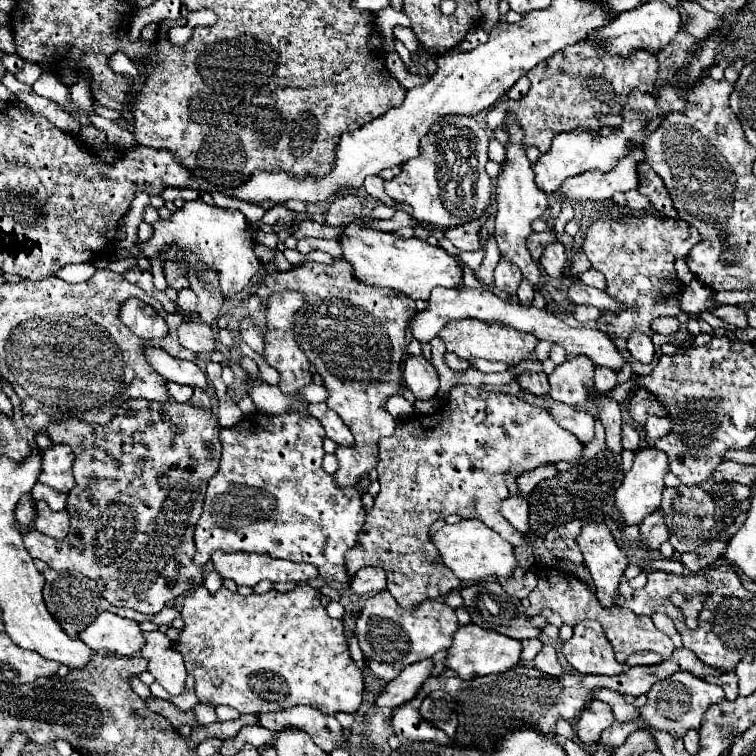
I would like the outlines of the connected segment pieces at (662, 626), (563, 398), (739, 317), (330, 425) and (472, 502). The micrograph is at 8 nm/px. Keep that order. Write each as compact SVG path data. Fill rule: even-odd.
M656 613L651 616L654 625L662 632L667 633L676 647L682 647L681 636L676 630L672 619L662 613Z
M570 356L548 376L550 396L558 402L580 406L594 388L594 362L588 356Z
M718 306L718 308L712 310L712 314L716 318L720 318L722 322L730 324L730 326L736 326L736 328L746 328L748 326L746 312L740 306Z
M310 404L308 414L320 420L320 424L326 428L326 436L330 440L334 440L336 444L342 444L342 446L352 446L354 444L354 438L352 438L350 430L346 428L346 424L326 404Z
M474 386L452 388L444 410L432 416L412 416L398 422L396 432L388 438L380 438L378 444L378 482L380 494L374 498L372 510L366 514L366 524L358 534L356 548L348 552L348 570L356 574L362 566L378 566L388 576L388 592L406 610L416 610L424 600L444 598L462 586L462 580L450 572L440 560L436 544L430 540L430 526L448 516L458 514L462 518L482 520L486 526L496 530L512 546L522 544L522 534L514 530L508 520L500 514L500 502L510 494L506 486L506 474L520 478L522 474L538 468L546 462L574 460L582 454L582 444L568 430L560 428L546 410L530 406L508 394L484 392Z

